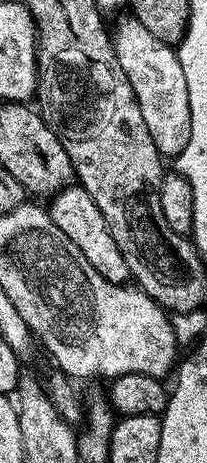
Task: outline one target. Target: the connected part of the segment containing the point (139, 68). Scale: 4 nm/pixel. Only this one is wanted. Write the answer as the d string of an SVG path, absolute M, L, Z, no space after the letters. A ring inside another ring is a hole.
M126 17L112 32L113 52L131 81L136 93L147 133L155 141L155 149L163 157L176 157L183 153L187 141L191 141L191 105L187 101L187 81L183 78L183 65L179 65L176 50L163 42L151 29L143 29L137 19Z

